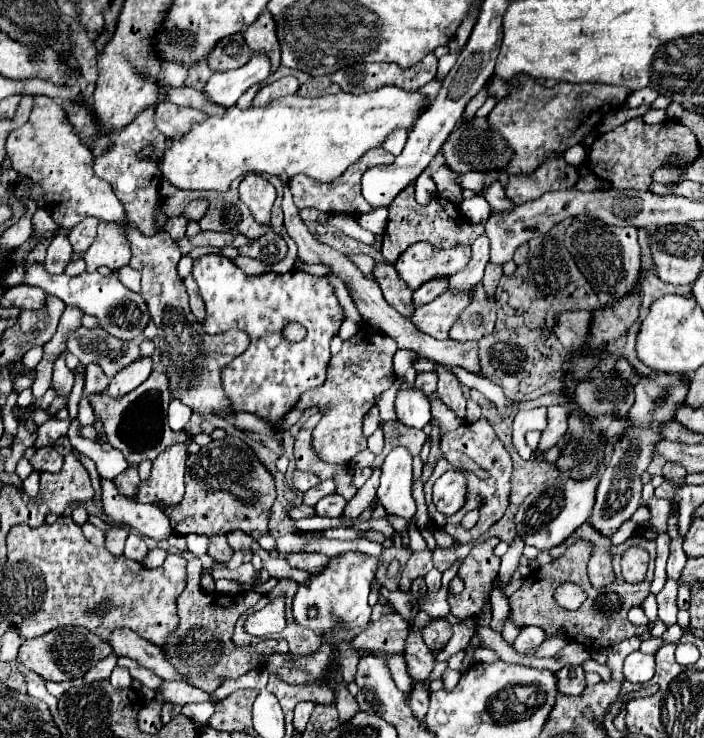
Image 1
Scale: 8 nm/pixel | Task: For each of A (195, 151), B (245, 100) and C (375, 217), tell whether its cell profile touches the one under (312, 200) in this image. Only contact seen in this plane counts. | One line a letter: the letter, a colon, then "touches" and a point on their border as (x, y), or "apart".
A: touches (340, 175)
B: apart
C: touches (363, 213)

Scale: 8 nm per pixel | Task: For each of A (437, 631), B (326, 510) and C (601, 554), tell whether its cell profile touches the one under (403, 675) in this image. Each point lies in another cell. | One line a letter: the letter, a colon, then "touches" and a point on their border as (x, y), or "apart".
A: apart
B: apart
C: apart

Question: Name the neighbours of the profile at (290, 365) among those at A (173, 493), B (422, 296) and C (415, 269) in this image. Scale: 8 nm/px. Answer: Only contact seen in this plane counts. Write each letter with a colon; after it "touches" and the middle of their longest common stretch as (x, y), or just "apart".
A: apart
B: apart
C: apart

